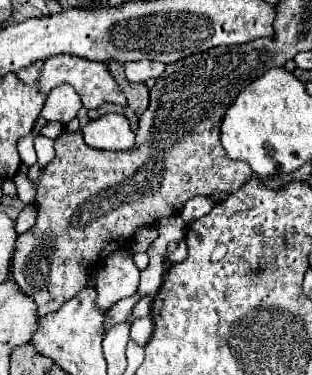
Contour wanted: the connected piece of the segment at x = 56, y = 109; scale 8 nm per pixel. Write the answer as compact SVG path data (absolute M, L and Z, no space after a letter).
M58 86L52 90L52 94L46 98L46 104L42 108L42 116L48 122L60 122L68 124L72 118L76 118L78 110L82 108L80 96L72 86Z

